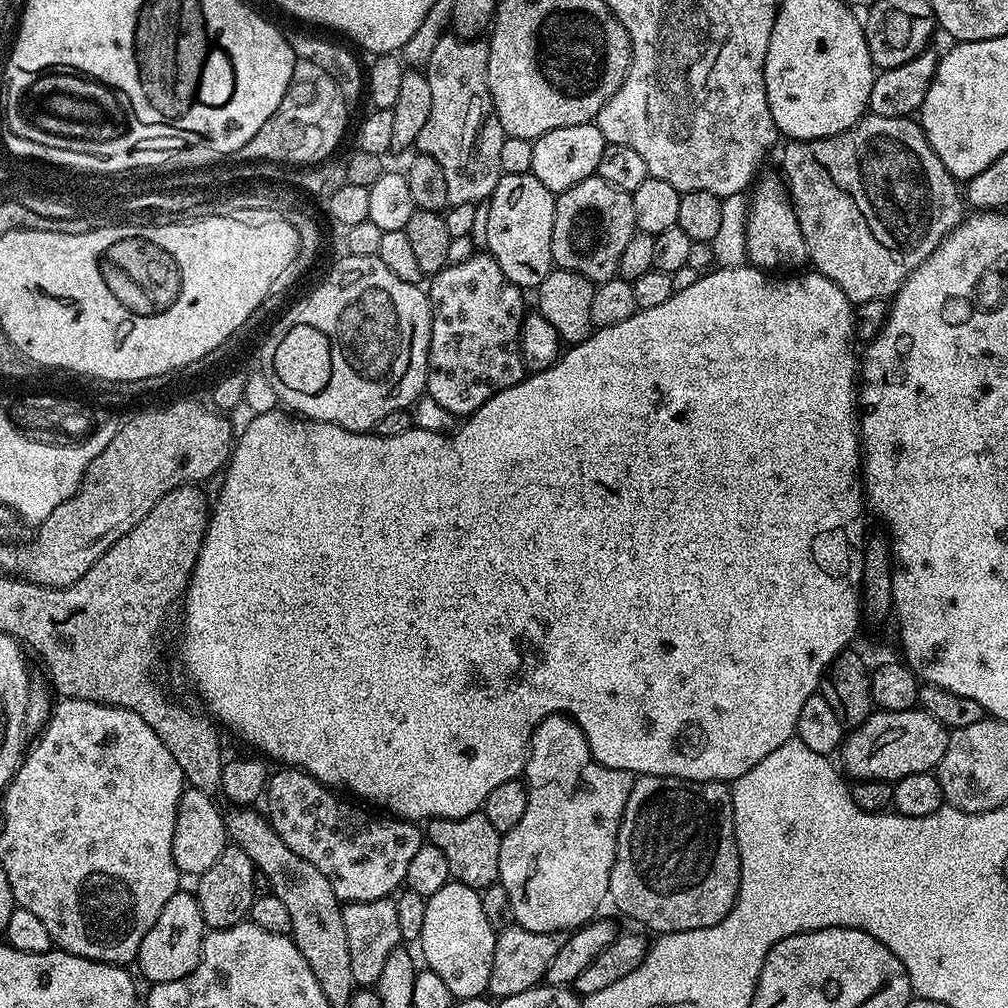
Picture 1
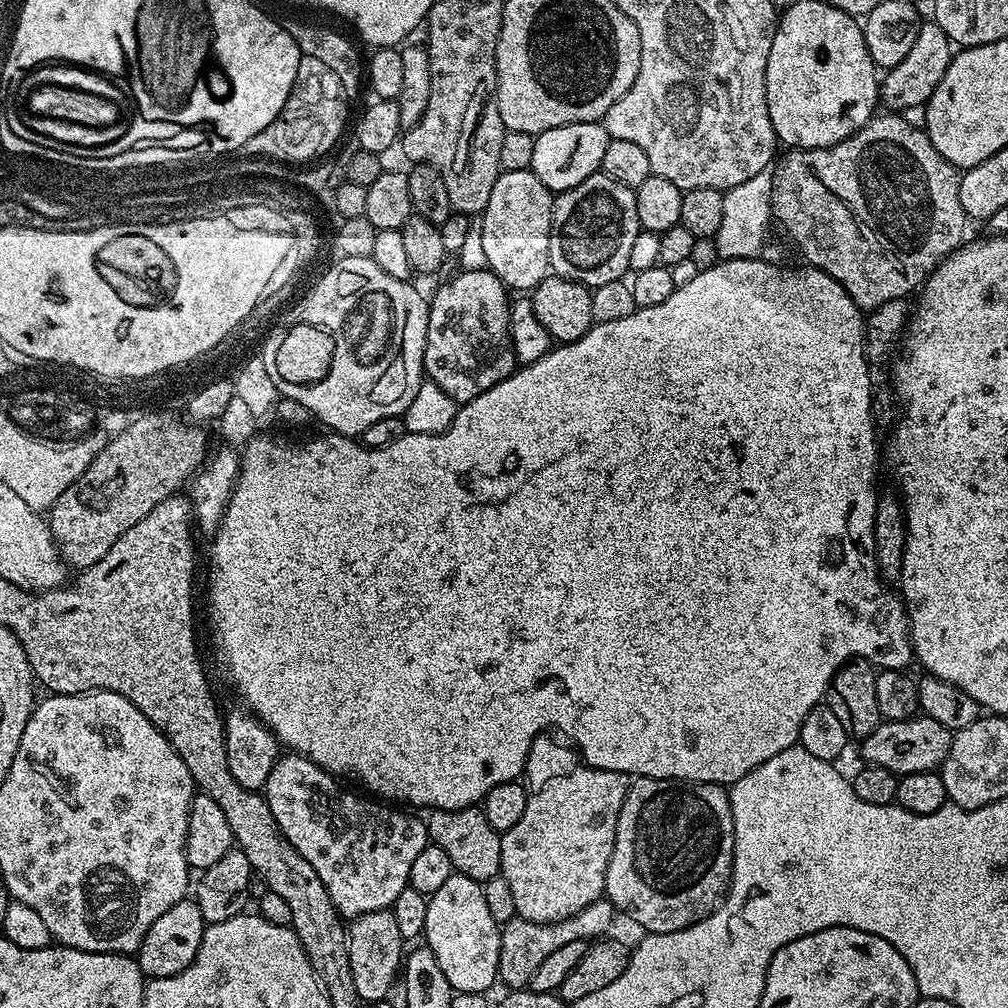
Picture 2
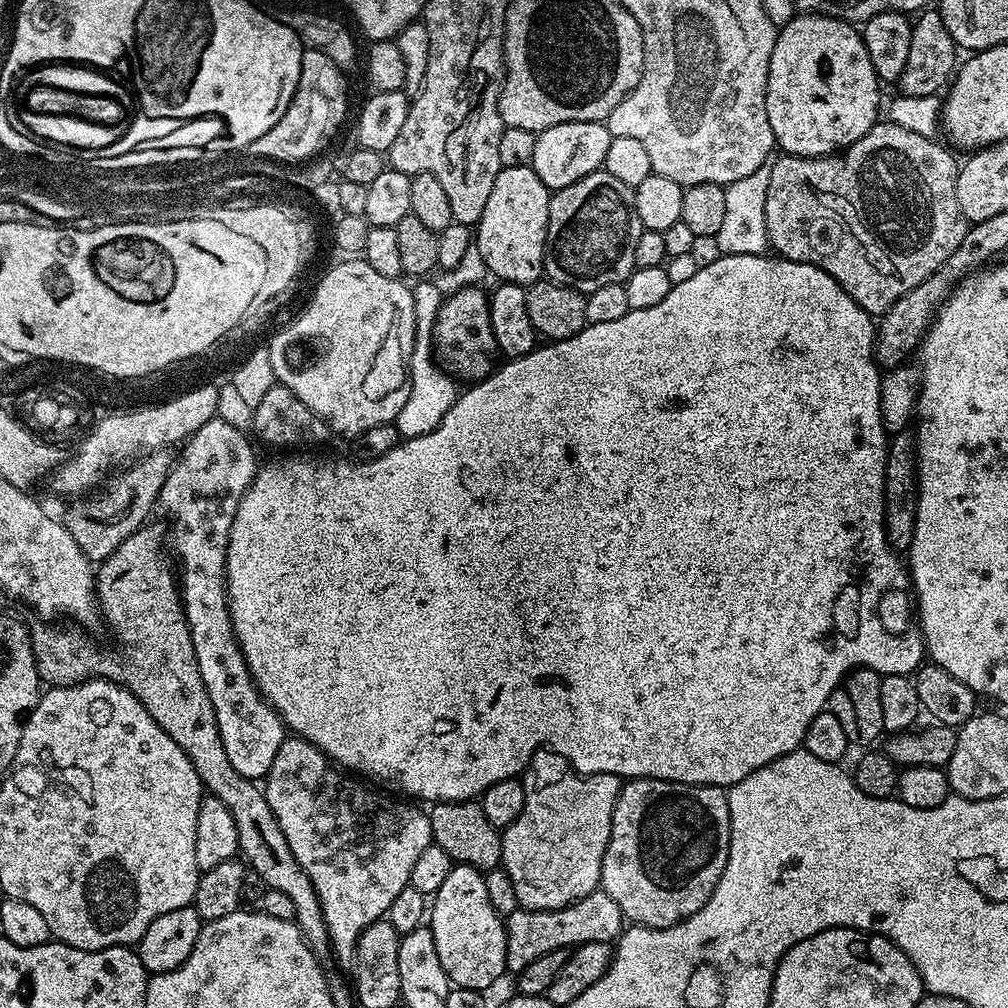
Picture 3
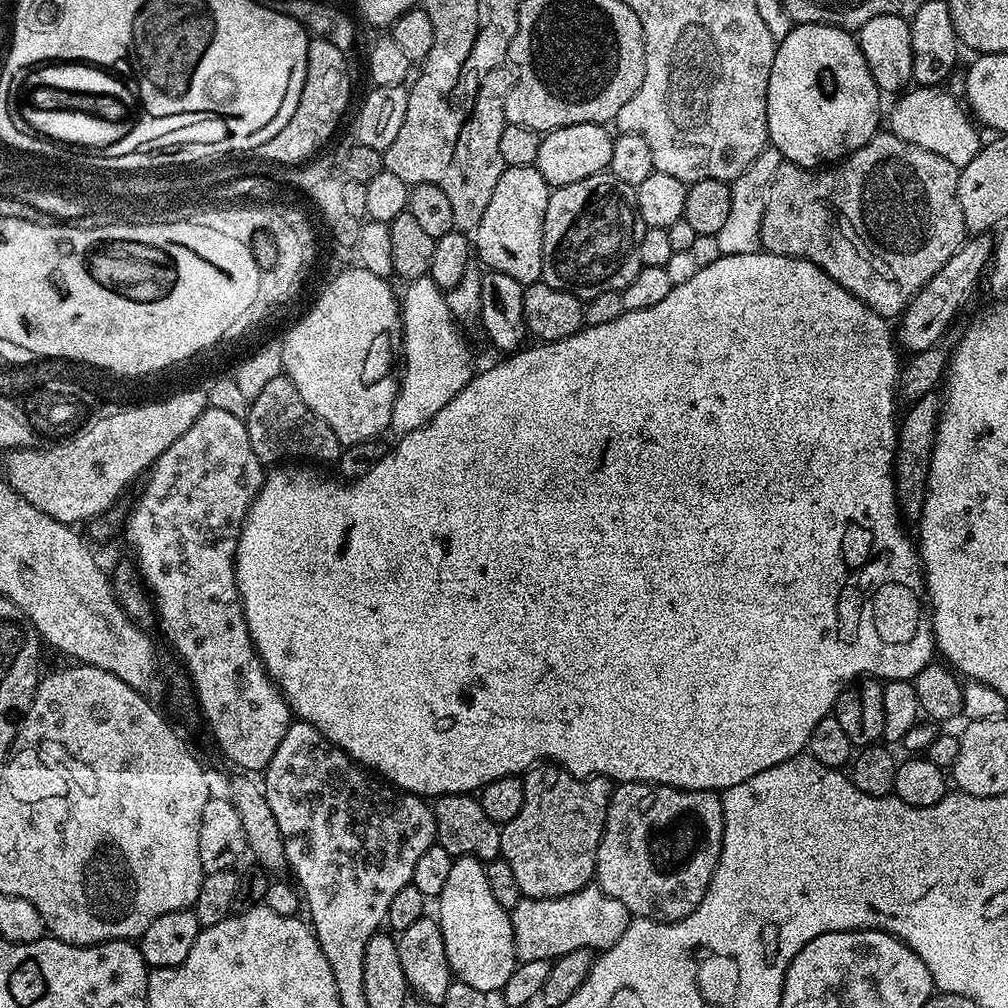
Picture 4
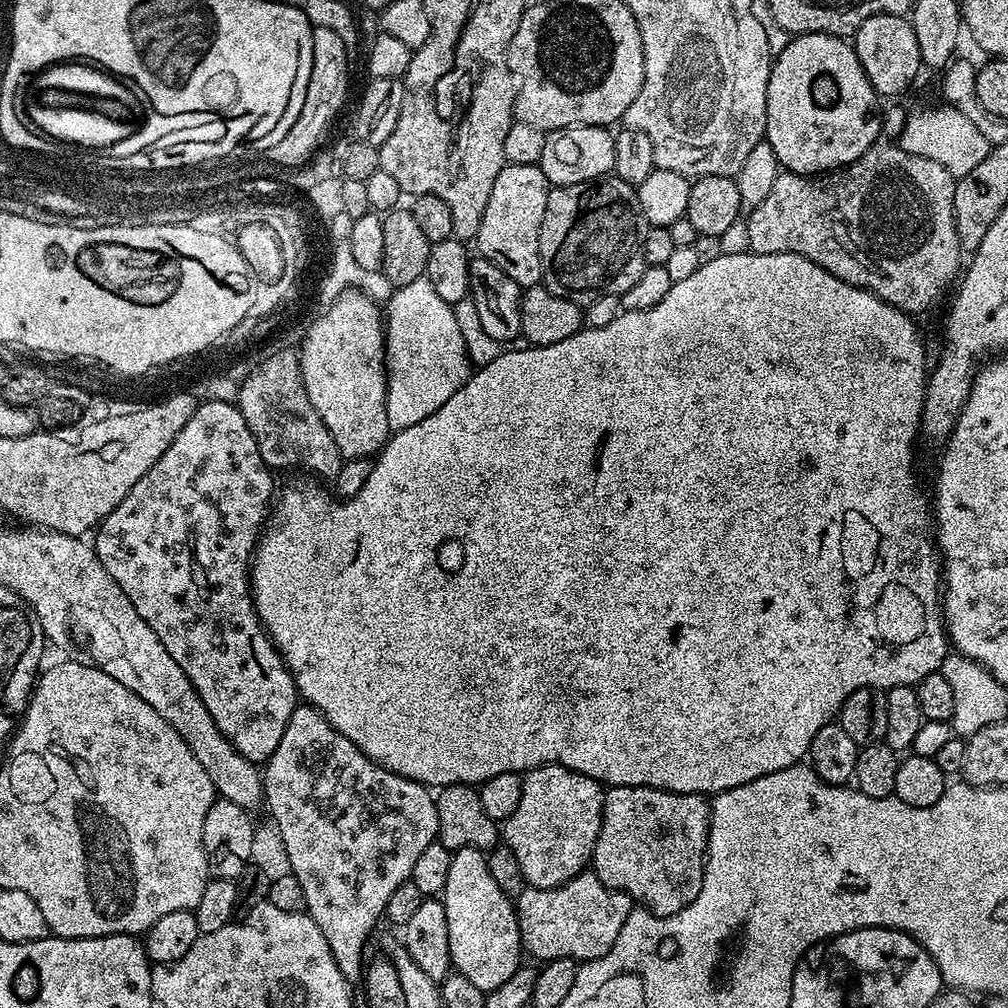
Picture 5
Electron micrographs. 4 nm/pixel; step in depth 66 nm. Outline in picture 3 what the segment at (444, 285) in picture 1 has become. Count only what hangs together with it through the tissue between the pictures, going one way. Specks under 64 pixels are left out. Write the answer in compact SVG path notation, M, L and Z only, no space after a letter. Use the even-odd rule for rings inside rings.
M480 286L460 289L452 295L445 295L440 301L434 352L444 371L460 382L479 382L492 375L498 367L496 338L490 326L489 293L483 290Z

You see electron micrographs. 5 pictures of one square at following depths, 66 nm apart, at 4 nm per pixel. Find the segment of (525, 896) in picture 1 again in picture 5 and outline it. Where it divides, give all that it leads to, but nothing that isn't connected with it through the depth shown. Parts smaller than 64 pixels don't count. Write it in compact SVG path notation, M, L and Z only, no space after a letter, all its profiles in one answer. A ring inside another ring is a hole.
M543 764L544 772L537 772L535 768L531 768L522 776L522 799L518 801L518 810L514 810L514 814L510 814L508 820L503 821L502 824L502 840L508 849L514 854L514 858L518 858L518 866L522 866L522 874L524 875L524 882L530 888L557 888L562 886L568 880L573 880L580 872L585 871L589 867L592 859L592 851L598 842L598 834L602 826L602 814L604 813L604 793L606 791L605 785L600 781L578 774L574 770L570 770L561 764Z

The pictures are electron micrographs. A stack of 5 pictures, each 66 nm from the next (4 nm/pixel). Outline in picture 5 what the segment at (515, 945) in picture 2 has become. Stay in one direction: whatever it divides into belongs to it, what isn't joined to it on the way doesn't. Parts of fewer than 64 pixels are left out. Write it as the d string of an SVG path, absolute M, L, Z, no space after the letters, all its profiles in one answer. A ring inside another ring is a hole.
M585 870L574 877L573 880L566 881L562 886L557 888L530 888L525 887L522 894L515 897L514 907L516 909L516 921L518 922L518 930L520 931L520 947L525 953L528 952L534 959L539 962L547 962L549 960L557 960L558 958L566 958L577 962L587 962L589 960L597 960L602 958L602 954L606 954L606 950L610 950L610 946L614 946L614 938L618 938L618 933L621 932L622 926L626 926L626 918L632 913L634 901L630 899L625 892L619 892L617 888L608 888L596 877L595 871Z

